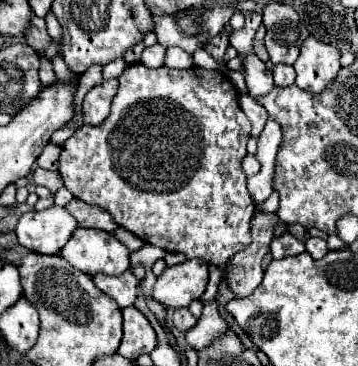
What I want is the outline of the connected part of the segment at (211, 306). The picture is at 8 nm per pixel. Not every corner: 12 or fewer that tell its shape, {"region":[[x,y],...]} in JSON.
{"region":[[217,302],[205,304],[197,324],[185,332],[191,348],[203,350],[227,332]]}

